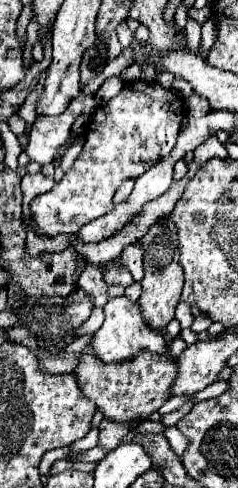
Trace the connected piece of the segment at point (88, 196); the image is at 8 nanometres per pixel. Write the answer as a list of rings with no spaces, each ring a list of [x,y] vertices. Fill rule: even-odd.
[[[138,81],[126,83],[112,101],[92,115],[84,149],[70,171],[52,191],[32,199],[30,209],[36,227],[52,237],[62,233],[76,235],[86,223],[110,213],[112,197],[120,183],[128,177],[140,177],[174,149],[184,117],[178,109],[174,111],[178,105],[178,95],[158,83],[142,81],[142,89],[138,89]]]

